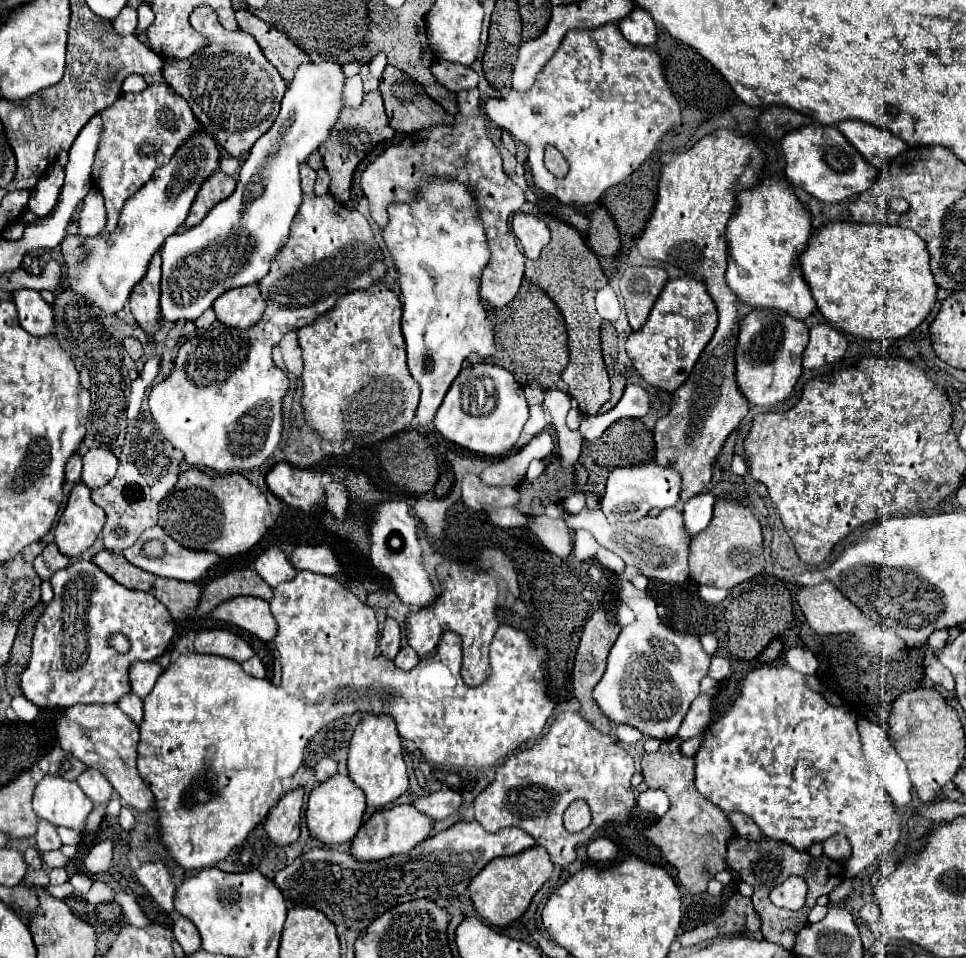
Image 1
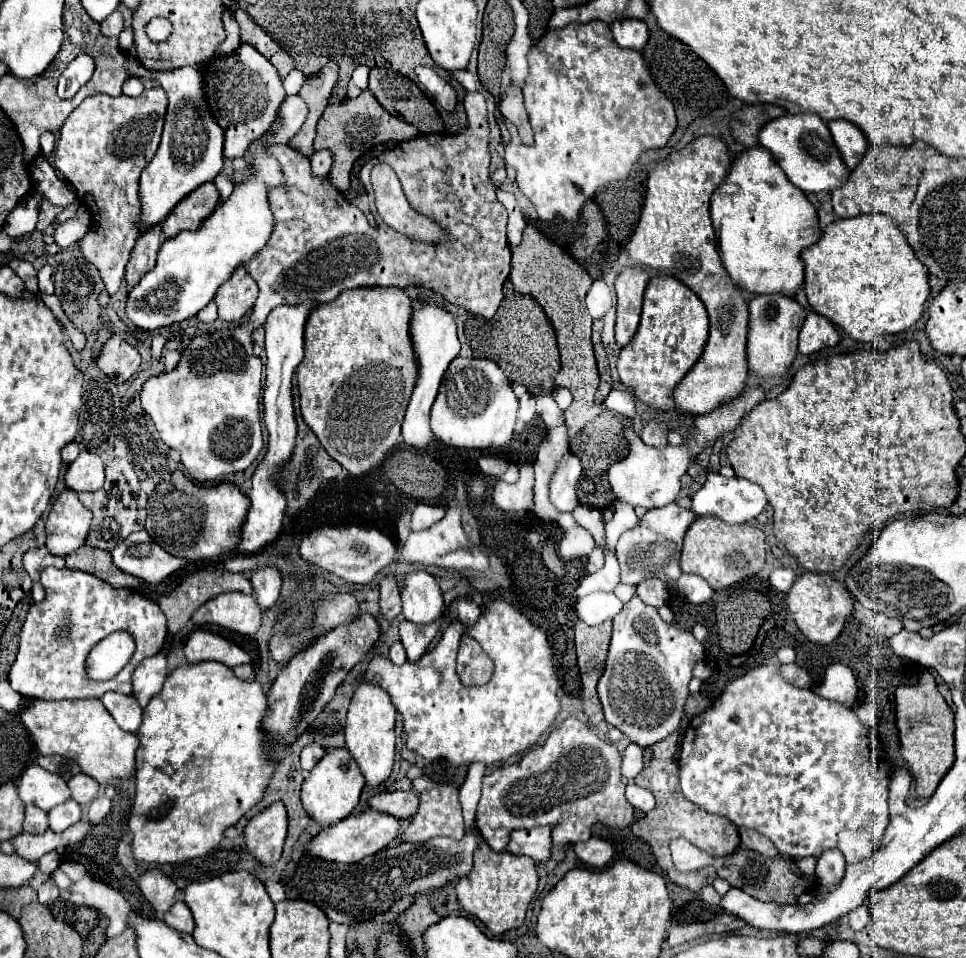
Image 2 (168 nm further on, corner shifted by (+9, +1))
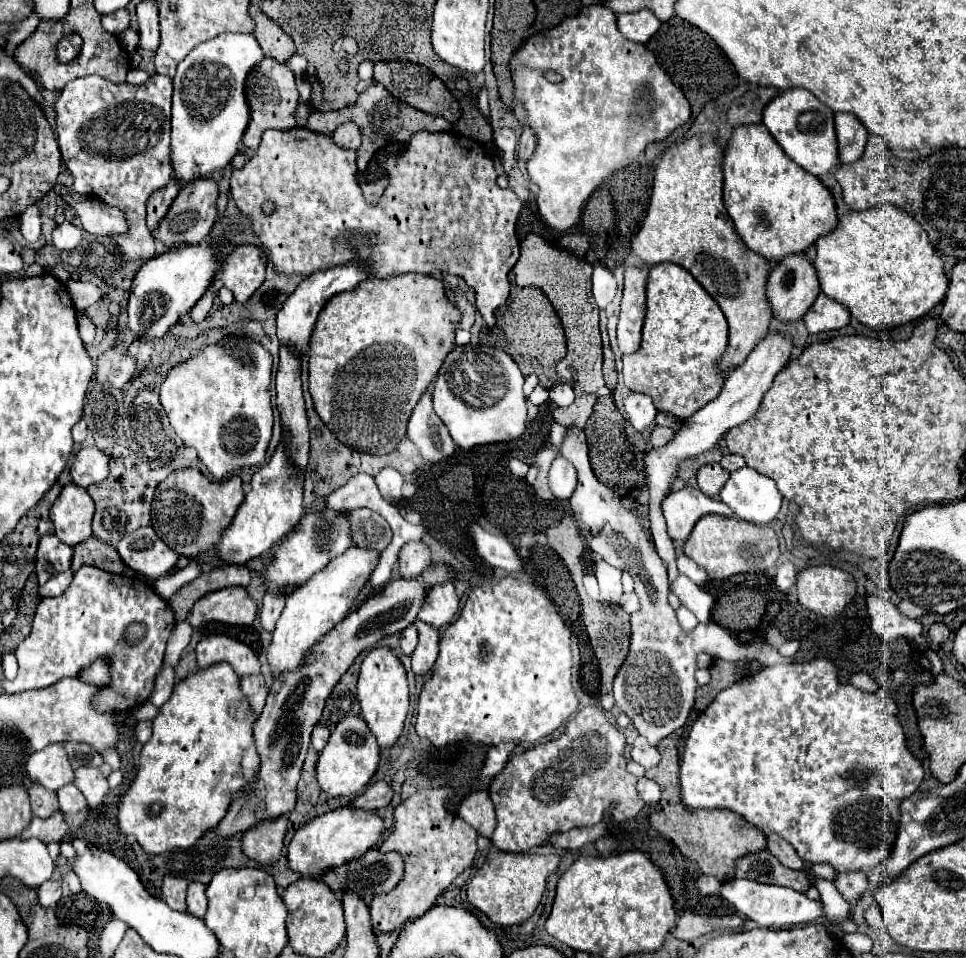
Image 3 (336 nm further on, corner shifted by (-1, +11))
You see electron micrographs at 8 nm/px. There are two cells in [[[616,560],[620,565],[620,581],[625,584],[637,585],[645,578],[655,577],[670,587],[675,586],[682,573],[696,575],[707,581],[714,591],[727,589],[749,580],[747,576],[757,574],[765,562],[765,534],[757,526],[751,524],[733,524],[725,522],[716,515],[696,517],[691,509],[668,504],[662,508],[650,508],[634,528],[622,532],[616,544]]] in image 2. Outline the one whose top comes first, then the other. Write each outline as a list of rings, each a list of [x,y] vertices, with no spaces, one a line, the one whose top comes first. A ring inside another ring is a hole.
[[[668,504],[662,508],[650,508],[634,528],[622,532],[616,544],[616,560],[620,565],[620,581],[637,585],[645,578],[655,577],[670,587],[682,576],[681,552],[688,527],[695,521],[691,509]]]
[[[716,515],[696,517],[684,536],[681,552],[682,573],[696,575],[707,581],[714,591],[727,589],[749,580],[747,576],[757,574],[765,562],[765,534],[751,524],[725,522]]]

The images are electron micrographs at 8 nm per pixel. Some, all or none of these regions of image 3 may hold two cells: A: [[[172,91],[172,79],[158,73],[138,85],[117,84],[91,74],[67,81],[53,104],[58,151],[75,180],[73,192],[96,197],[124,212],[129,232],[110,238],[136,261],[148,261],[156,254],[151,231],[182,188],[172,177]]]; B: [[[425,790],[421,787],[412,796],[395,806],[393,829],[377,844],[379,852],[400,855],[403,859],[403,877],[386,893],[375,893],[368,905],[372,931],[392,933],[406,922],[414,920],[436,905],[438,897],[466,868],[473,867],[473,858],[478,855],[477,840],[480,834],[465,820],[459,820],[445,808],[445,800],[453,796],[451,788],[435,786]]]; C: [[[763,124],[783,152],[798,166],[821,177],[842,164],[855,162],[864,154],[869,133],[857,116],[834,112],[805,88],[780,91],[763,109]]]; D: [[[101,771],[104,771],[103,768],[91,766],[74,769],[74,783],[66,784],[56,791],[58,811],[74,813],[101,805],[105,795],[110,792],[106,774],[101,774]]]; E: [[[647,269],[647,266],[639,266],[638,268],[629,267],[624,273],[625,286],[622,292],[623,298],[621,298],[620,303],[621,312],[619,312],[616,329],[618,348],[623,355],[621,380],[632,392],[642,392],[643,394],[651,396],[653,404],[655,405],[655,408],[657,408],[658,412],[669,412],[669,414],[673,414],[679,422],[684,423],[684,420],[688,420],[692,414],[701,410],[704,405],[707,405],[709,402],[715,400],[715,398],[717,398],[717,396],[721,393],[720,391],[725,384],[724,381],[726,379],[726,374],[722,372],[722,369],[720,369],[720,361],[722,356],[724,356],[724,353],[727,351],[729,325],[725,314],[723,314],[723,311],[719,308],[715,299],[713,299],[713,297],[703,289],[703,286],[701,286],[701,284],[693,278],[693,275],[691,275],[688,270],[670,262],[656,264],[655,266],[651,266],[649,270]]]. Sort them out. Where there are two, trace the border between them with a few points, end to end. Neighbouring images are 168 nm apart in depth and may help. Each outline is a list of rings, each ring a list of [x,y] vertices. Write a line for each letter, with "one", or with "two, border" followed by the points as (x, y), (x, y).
A: two, border (172, 179), (148, 196), (145, 207), (145, 224), (150, 231)
B: one
C: two, border (834, 112), (833, 130), (836, 136), (837, 154), (840, 162)
D: two, border (74, 782), (74, 785), (81, 792), (88, 806)
E: two, border (648, 270), (640, 345), (637, 351), (623, 355)

